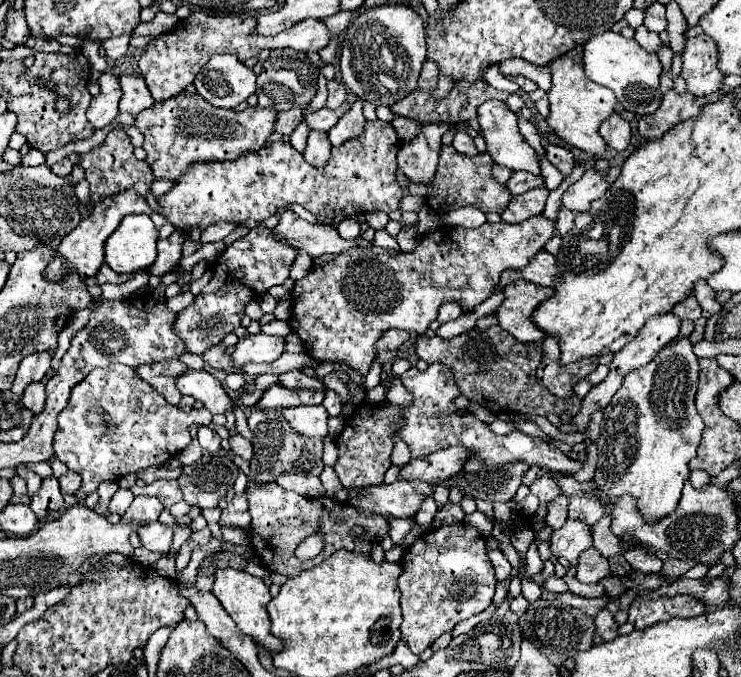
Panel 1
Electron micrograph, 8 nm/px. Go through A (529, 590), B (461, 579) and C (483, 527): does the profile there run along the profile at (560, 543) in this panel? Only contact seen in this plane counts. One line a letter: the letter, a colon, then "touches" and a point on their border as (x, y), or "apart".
A: apart
B: apart
C: apart

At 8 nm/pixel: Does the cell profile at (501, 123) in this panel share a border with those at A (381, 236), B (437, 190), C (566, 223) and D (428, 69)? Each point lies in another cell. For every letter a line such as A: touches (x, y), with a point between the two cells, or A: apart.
A: apart
B: touches (490, 156)
C: apart
D: touches (486, 101)

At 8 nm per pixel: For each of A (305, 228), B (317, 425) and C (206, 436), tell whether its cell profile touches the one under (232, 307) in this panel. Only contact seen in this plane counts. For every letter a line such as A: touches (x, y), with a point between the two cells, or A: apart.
A: touches (285, 240)
B: apart
C: apart

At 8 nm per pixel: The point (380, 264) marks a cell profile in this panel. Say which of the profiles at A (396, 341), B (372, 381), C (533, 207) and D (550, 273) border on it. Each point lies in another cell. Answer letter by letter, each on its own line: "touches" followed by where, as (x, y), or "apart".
A: touches (386, 331)
B: touches (370, 366)
C: touches (521, 221)
D: touches (518, 267)

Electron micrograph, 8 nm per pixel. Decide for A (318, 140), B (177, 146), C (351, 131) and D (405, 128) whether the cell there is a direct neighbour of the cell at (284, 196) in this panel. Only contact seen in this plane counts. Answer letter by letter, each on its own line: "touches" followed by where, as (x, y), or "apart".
A: touches (314, 165)
B: touches (219, 160)
C: touches (352, 137)
D: touches (396, 132)

